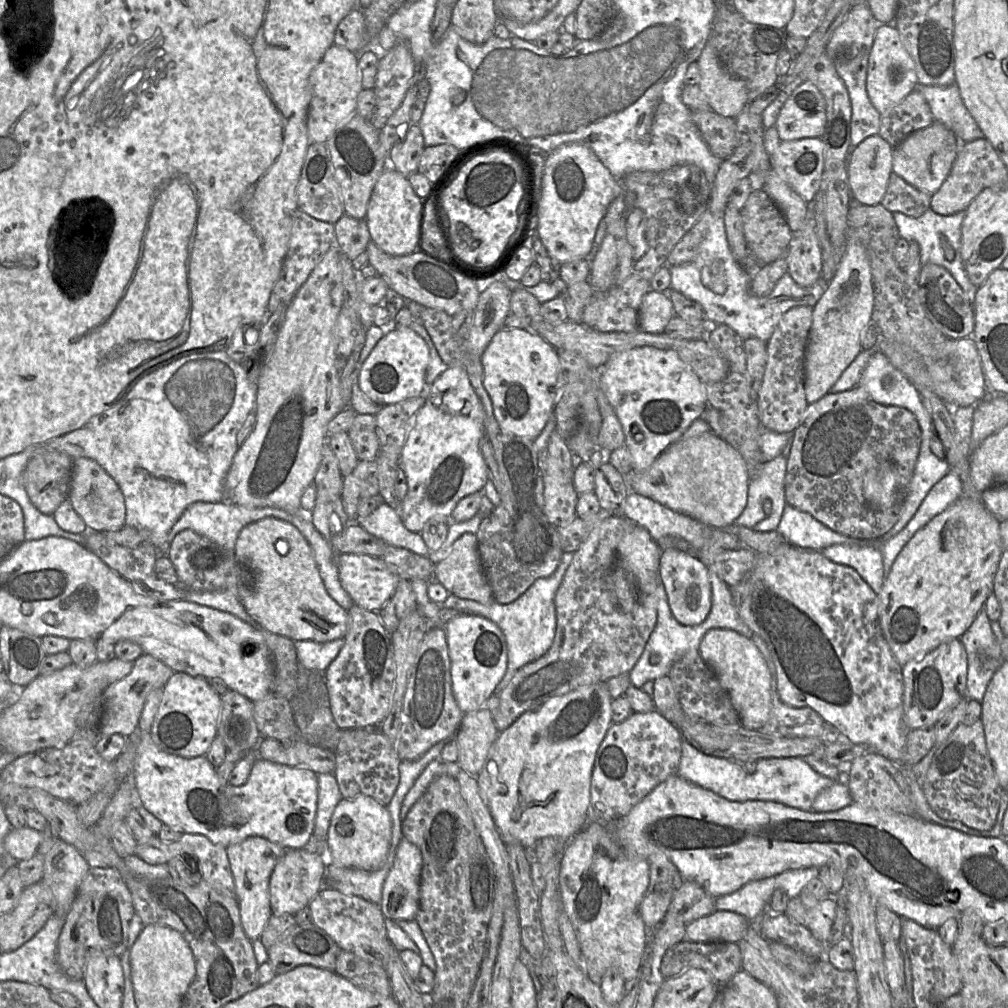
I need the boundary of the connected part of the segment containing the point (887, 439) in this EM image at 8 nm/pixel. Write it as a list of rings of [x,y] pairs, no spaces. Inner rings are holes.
[[[857,384],[843,392],[829,392],[808,404],[801,423],[790,436],[784,485],[787,504],[810,514],[839,534],[858,540],[880,541],[898,521],[912,480],[921,443],[921,430],[915,416],[905,408],[876,403],[865,388]],[[881,461],[896,465],[902,495],[902,500],[886,511],[871,508],[863,491],[867,472]]]

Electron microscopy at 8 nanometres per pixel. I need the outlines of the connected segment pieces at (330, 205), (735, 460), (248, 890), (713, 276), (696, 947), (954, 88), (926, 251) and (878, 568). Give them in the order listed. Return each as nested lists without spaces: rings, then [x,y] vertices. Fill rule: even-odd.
[[[324,142],[309,143],[296,186],[296,206],[311,217],[335,224],[345,213],[334,166]]]
[[[712,431],[690,439],[678,440],[662,452],[647,469],[642,472],[631,469],[624,478],[631,491],[716,529],[734,524],[742,514],[747,504],[751,480],[742,455]]]
[[[250,836],[226,847],[239,904],[241,924],[251,941],[259,940],[267,922],[273,915],[269,893],[270,877],[277,861],[286,850],[283,846],[260,836]]]
[[[714,193],[709,200],[709,210],[712,213],[712,220],[703,239],[698,254],[695,259],[687,264],[670,267],[671,285],[670,289],[678,291],[687,298],[698,302],[704,310],[705,319],[711,320],[715,324],[727,324],[734,329],[744,340],[755,337],[767,342],[772,336],[777,324],[782,316],[794,307],[810,306],[813,307],[821,298],[826,289],[826,285],[818,283],[809,286],[799,286],[793,278],[785,273],[775,283],[772,290],[763,296],[755,296],[749,291],[749,282],[753,273],[749,273],[734,258],[725,231],[724,213],[726,206],[730,203],[731,194]]]
[[[682,940],[664,955],[661,972],[666,980],[677,977],[690,968],[701,969],[708,973],[719,990],[742,970],[738,944]]]
[[[917,84],[927,101],[935,121],[952,130],[961,143],[984,138],[984,133],[965,107],[957,84],[933,86]]]
[[[929,208],[919,217],[907,216],[900,212],[892,213],[900,238],[919,245],[922,265],[933,263],[944,267],[962,288],[970,303],[974,305],[977,287],[969,280],[961,257],[961,226],[965,211],[952,215],[940,215]]]
[[[832,545],[822,554],[834,563],[853,568],[878,594],[884,584],[883,556],[874,545]]]

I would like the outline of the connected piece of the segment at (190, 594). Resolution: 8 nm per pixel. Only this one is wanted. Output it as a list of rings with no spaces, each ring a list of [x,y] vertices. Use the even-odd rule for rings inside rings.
[[[187,590],[183,600],[229,613],[256,627],[260,625],[246,612],[240,598],[231,592]]]

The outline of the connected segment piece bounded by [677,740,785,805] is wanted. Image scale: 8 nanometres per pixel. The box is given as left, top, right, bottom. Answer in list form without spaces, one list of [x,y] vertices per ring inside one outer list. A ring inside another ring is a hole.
[[[682,740],[681,748],[681,759],[677,774],[683,779],[709,789],[730,801],[762,800],[785,805],[775,789],[777,772],[779,771],[776,762],[756,762],[756,771],[748,774],[739,762],[705,754],[686,740]]]

